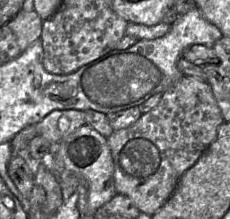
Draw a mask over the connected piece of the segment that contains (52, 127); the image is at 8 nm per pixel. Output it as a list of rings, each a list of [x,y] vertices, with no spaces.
[[[55,110],[35,124],[36,135],[47,139],[52,145],[86,125],[86,115],[77,110]]]

